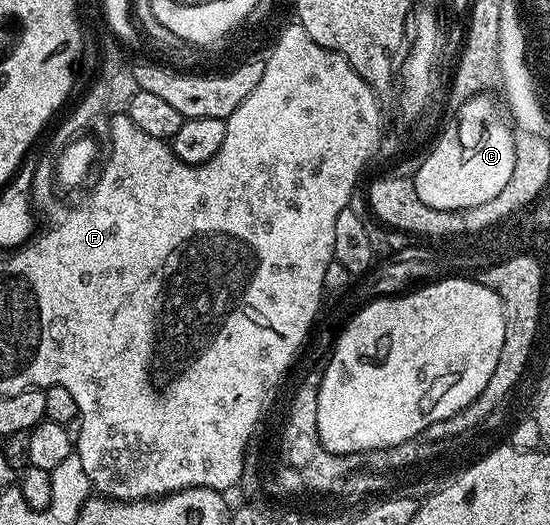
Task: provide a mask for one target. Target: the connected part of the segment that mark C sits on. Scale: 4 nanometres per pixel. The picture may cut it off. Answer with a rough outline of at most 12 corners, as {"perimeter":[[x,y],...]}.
{"perimeter":[[481,93],[455,108],[414,174],[430,209],[506,189],[516,135]]}

